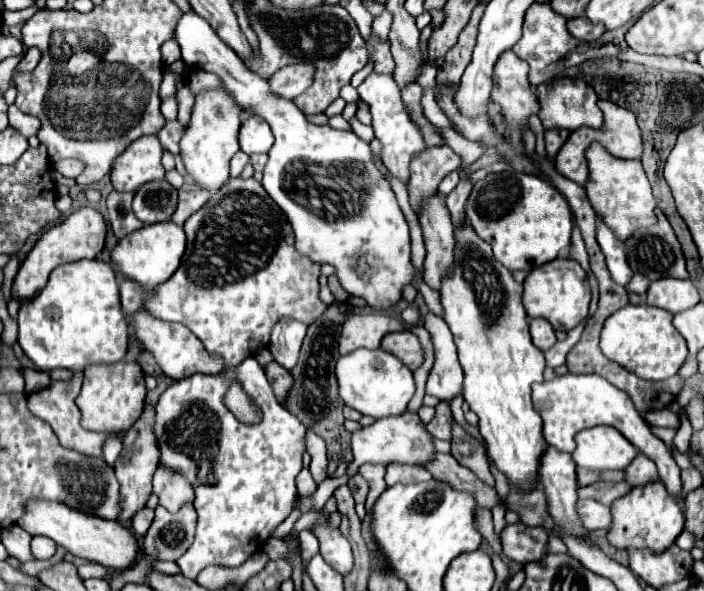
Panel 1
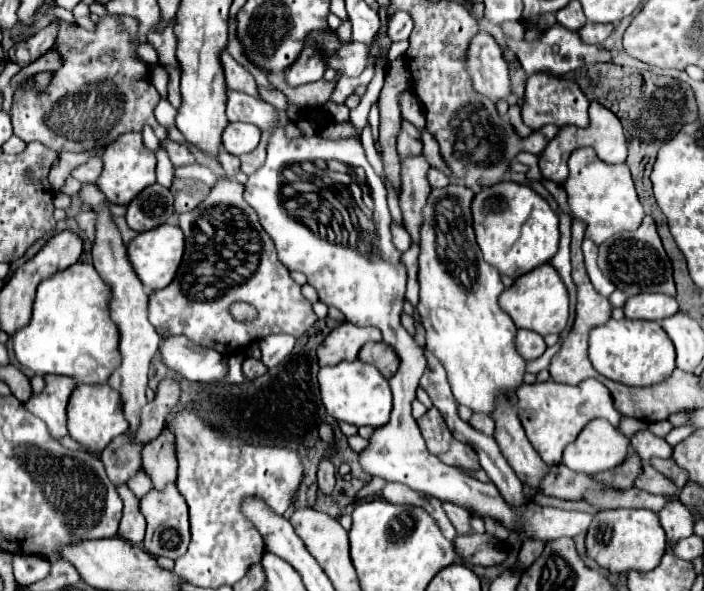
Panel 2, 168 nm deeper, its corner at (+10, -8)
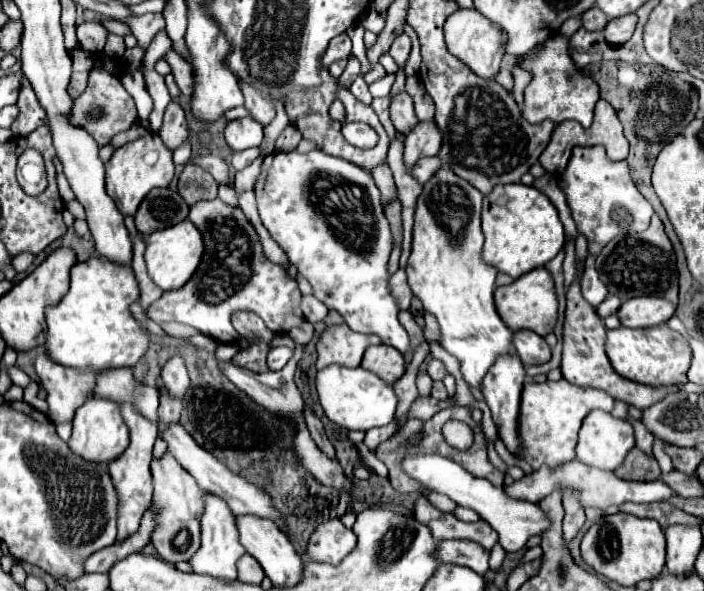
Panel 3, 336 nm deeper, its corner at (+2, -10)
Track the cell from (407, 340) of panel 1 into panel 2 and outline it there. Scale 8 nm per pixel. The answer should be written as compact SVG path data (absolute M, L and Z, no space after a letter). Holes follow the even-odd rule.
M367 342L359 352L359 360L365 360L375 368L379 368L379 372L385 378L393 378L395 372L399 370L397 352L385 342Z

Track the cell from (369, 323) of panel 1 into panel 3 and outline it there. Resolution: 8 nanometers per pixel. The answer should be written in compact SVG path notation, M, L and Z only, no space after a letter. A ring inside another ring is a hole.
M327 326L317 342L317 370L329 364L339 364L345 368L357 368L361 364L363 352L371 344L379 344L377 336L365 336L349 330L349 326Z

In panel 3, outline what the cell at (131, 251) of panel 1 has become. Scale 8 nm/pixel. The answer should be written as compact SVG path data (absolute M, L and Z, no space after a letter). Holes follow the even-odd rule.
M191 220L179 222L175 226L169 226L165 230L147 236L147 250L145 250L147 272L161 290L177 290L185 286L185 282L195 274L201 256L203 256L203 236Z

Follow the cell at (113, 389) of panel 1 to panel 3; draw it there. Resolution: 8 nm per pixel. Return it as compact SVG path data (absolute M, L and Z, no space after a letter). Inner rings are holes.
M87 400L81 408L77 408L73 418L73 434L69 438L69 448L89 462L107 464L125 452L129 446L129 430L121 418L121 406L109 400Z

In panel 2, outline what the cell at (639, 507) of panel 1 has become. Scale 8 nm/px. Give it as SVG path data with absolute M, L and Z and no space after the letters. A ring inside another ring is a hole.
M605 510L597 512L587 532L587 554L605 570L621 574L633 568L647 572L653 570L661 556L667 552L665 530L659 524L659 516L649 510Z

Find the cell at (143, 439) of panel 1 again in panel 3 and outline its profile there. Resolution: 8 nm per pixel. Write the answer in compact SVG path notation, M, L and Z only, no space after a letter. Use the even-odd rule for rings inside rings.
M173 354L167 360L167 364L163 366L161 376L163 376L163 382L169 388L169 392L177 398L183 398L185 390L189 388L189 376L187 376L183 354Z

